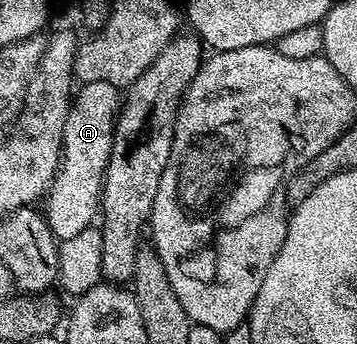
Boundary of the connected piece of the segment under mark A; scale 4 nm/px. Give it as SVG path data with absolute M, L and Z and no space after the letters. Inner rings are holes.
M90 82L81 85L73 95L66 122L63 124L63 150L58 175L52 182L47 193L48 208L44 210L44 217L51 228L51 232L61 241L74 238L82 230L93 225L95 214L100 210L103 191L103 178L108 169L110 150L113 149L113 130L119 113L120 90L108 82Z

